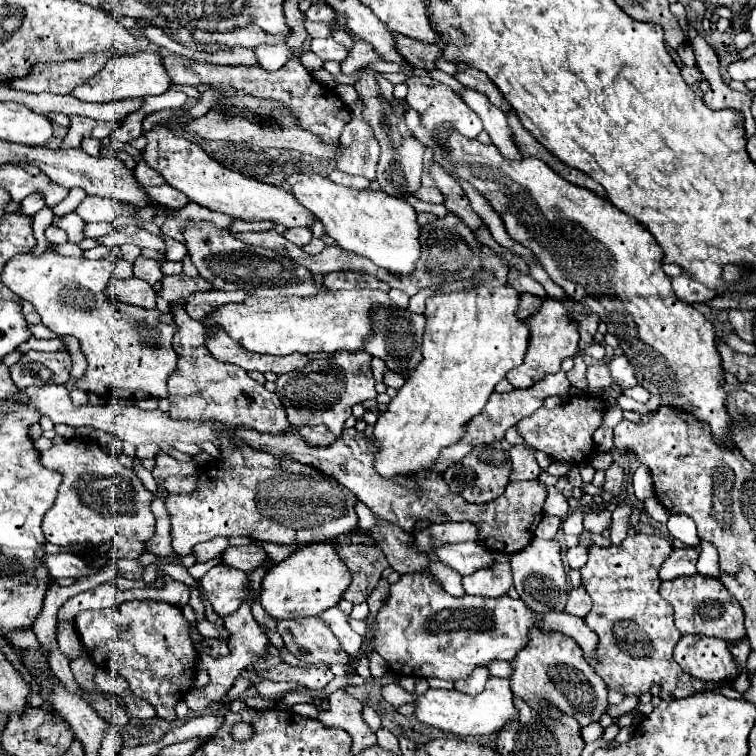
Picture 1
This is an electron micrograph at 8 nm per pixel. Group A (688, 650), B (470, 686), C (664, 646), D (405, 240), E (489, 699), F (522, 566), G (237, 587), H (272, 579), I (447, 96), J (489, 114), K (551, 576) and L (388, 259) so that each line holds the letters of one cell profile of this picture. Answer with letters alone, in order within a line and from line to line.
A
B
C
D L
E
F K
G
H
I
J

